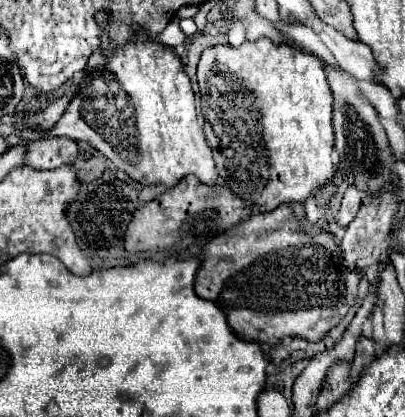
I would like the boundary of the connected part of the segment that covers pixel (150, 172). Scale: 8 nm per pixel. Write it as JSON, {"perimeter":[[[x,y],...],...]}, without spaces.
{"perimeter":[[[141,33],[137,43],[127,43],[119,53],[95,53],[83,77],[79,81],[79,91],[73,101],[55,123],[55,127],[47,133],[39,131],[21,131],[23,139],[37,141],[47,137],[69,137],[75,141],[91,143],[101,155],[105,155],[119,171],[127,173],[133,181],[141,185],[165,185],[173,187],[179,179],[193,173],[205,185],[217,185],[217,169],[213,163],[211,147],[205,141],[203,127],[197,121],[193,91],[187,73],[183,71],[181,59],[173,49],[167,49],[155,41],[147,41]]]}

